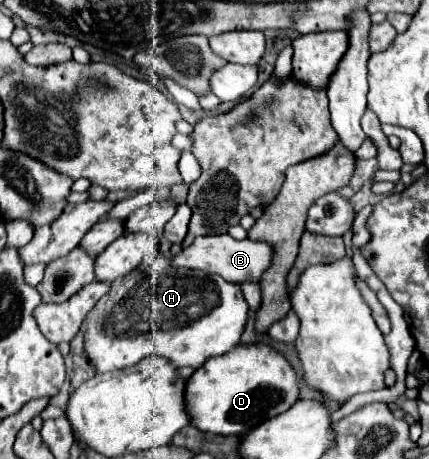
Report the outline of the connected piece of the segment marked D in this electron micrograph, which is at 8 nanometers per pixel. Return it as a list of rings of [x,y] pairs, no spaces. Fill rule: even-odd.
[[[244,344],[224,356],[206,360],[188,380],[186,400],[194,426],[216,434],[246,434],[256,424],[286,412],[300,398],[292,364],[268,344]]]

